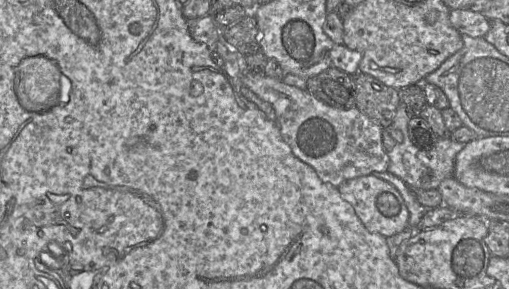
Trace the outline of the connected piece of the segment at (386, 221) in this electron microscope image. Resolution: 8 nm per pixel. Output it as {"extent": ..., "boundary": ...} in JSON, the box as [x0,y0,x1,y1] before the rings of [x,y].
{"extent":[337,174,409,236],"boundary":[[[370,174],[343,182],[337,187],[341,197],[349,202],[365,228],[374,234],[393,236],[409,225],[409,211],[399,191],[389,182]]]}

